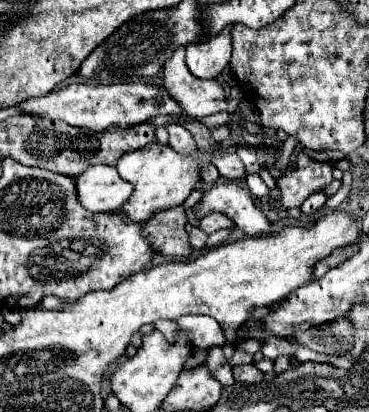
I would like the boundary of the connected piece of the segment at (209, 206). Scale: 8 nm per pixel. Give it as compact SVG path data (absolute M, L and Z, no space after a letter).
M235 181L213 185L203 193L195 215L197 219L203 219L209 213L227 215L249 237L271 233L271 221L259 211L259 207L255 207L249 191Z

